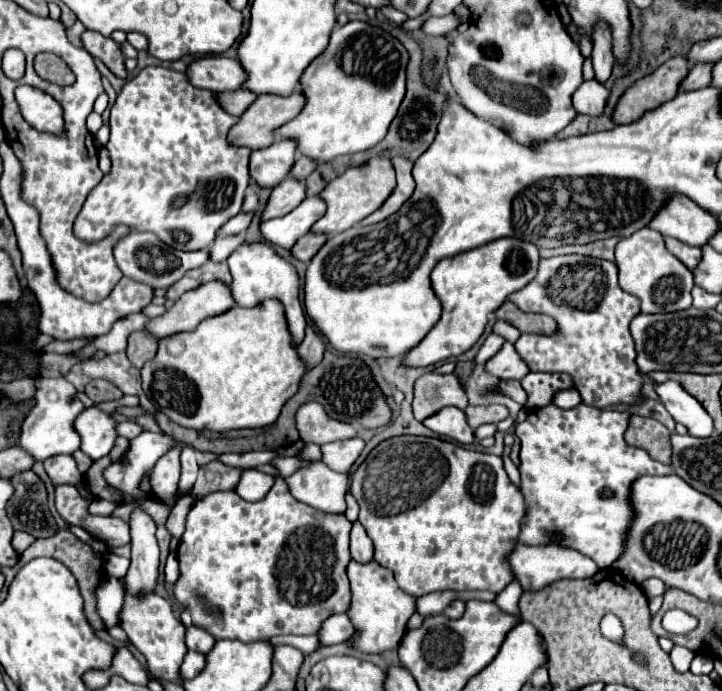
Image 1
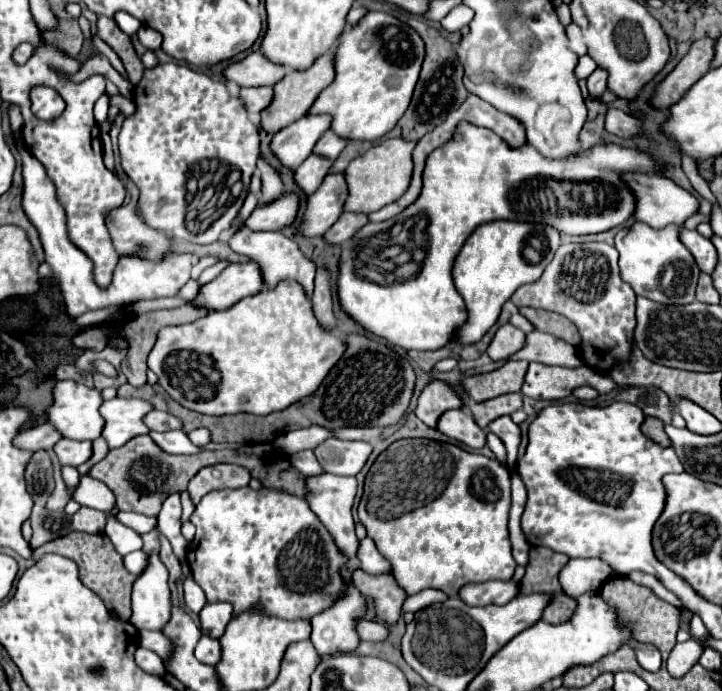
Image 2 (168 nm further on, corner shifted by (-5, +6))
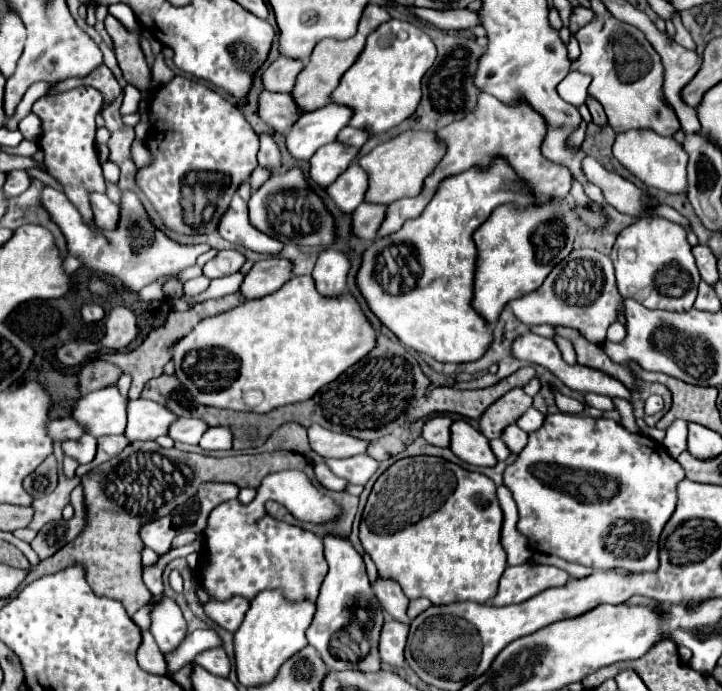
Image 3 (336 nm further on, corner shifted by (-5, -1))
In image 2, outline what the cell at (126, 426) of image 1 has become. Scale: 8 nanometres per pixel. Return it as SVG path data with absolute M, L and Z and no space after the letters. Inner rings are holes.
M152 410L150 414L144 416L144 424L150 428L150 430L156 430L156 432L164 432L164 430L180 430L180 420L172 414L164 414L164 412L158 412L158 410Z

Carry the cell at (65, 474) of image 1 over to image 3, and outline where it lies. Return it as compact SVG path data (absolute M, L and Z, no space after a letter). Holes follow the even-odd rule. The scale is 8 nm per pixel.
M84 435L76 441L64 441L62 449L66 455L78 459L78 463L90 463L96 455L96 439L90 435Z

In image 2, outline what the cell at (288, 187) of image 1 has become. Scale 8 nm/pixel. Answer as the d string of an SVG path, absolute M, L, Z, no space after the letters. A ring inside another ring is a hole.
M310 154L296 170L294 170L294 182L298 184L298 188L310 196L322 182L322 178L328 174L328 168L330 168L330 162L316 156L316 154Z

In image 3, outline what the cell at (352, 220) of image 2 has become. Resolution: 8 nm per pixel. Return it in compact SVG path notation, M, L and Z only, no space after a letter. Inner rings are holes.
M362 203L356 211L354 211L354 219L352 219L352 229L354 233L364 241L364 243L372 243L376 239L378 227L382 225L384 217L386 217L386 205L374 205L374 203Z

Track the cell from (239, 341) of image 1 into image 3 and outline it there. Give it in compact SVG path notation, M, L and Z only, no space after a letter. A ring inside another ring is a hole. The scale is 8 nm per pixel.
M302 275L286 281L276 293L246 301L226 313L200 321L188 337L172 347L172 361L176 365L176 377L202 405L266 413L280 405L310 399L320 387L328 385L348 367L366 357L366 353L376 347L376 335L376 329L370 325L352 293L324 297L316 291L314 279ZM250 389L260 389L264 393L264 401L256 407L248 407L242 399Z

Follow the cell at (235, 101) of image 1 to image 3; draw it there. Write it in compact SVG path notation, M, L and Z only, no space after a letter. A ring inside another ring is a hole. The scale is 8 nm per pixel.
M264 91L260 95L260 117L276 131L288 133L288 129L302 117L302 111L294 103L292 93Z

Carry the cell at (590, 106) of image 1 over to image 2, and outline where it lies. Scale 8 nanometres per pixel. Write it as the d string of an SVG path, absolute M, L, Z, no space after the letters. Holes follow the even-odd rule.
M608 108L608 112L606 112L606 130L626 138L626 136L632 136L640 130L640 122L636 122L630 114L626 114L622 110Z

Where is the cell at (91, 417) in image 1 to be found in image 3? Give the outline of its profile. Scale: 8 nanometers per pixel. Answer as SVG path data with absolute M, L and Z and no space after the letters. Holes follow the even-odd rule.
M136 399L128 403L128 427L124 435L130 441L154 441L160 435L168 435L168 429L176 419L178 417L160 403Z

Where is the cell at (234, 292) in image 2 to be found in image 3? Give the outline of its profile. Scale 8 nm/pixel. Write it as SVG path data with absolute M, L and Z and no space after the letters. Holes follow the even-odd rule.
M282 257L258 261L246 275L240 291L246 299L258 299L278 291L292 277L292 263Z

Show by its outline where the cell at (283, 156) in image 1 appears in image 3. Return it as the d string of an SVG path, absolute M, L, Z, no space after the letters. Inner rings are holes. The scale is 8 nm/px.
M328 103L316 111L304 113L304 117L286 135L288 151L302 161L308 161L322 145L336 141L340 129L344 129L352 117L352 109L340 103Z

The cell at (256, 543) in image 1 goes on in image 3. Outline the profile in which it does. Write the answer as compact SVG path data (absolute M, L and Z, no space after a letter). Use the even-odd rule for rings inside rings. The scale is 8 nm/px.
M257 489L250 505L242 505L234 499L218 505L210 513L208 527L204 531L206 553L202 553L200 565L202 585L218 601L226 601L234 595L254 599L264 589L282 589L292 601L316 601L320 585L328 573L322 537L272 519L266 513L266 502L264 497L258 495Z

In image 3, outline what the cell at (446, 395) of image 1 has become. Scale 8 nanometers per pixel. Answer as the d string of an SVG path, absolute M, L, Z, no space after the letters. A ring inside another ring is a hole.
M438 415L432 417L430 421L426 421L424 429L422 429L422 437L436 447L448 447L450 445L450 417L446 415Z

